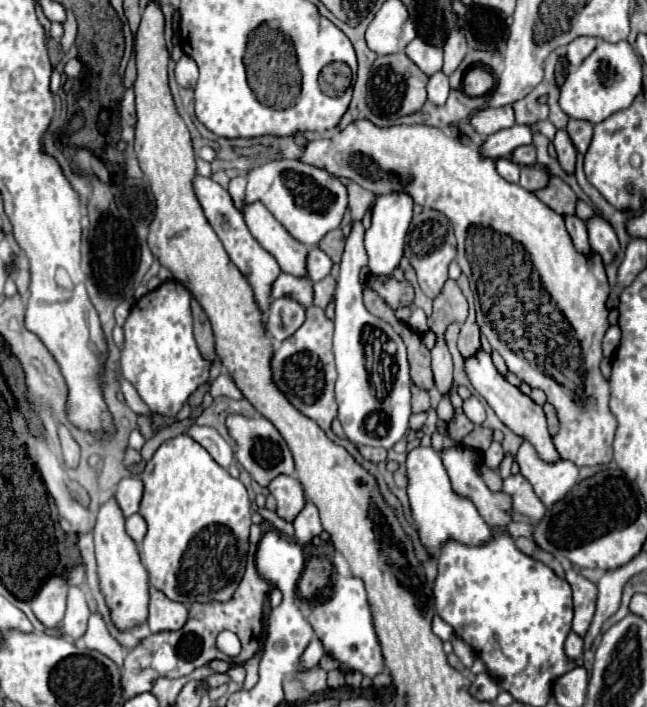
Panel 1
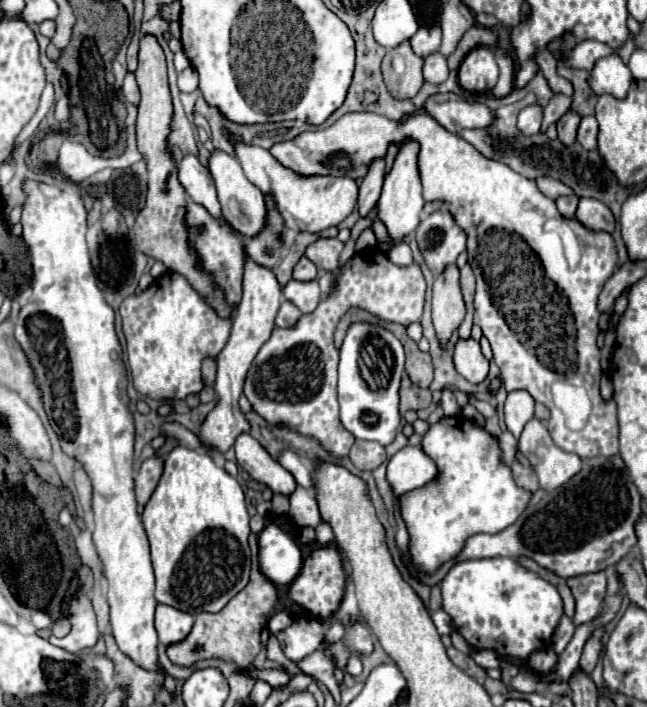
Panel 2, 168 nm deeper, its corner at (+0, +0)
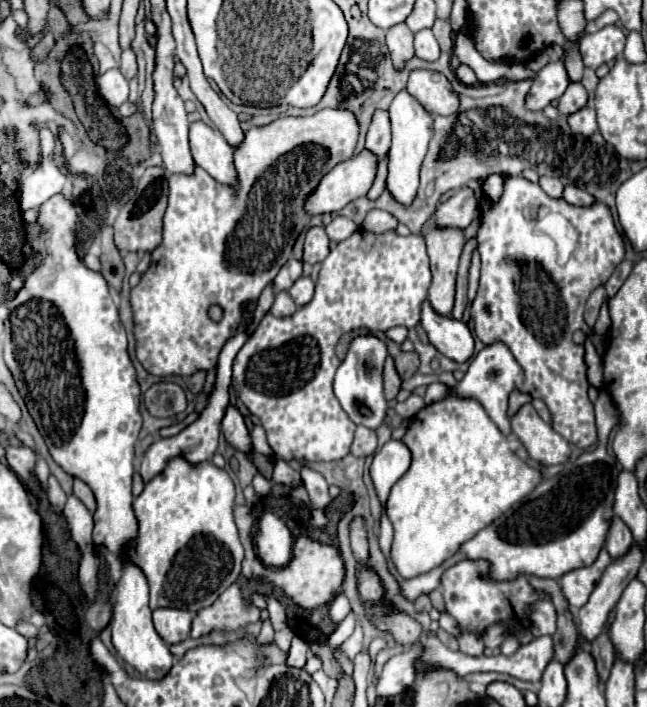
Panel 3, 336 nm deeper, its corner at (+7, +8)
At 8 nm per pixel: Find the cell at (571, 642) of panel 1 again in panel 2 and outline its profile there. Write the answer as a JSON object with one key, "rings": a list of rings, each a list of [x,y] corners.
{"rings":[[[563,615],[563,619],[559,621],[559,625],[557,625],[555,631],[553,631],[553,637],[551,637],[551,649],[553,649],[555,653],[561,653],[561,651],[567,647],[567,643],[571,641],[573,631],[575,631],[573,621],[571,621],[569,617]]]}

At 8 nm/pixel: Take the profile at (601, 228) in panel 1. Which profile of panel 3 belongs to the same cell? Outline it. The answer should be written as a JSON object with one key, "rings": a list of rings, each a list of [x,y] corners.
{"rings":[[[566,187],[564,189],[564,199],[570,205],[576,205],[576,207],[590,207],[590,205],[596,203],[596,199],[592,195],[588,195],[586,191],[582,191],[578,187]]]}

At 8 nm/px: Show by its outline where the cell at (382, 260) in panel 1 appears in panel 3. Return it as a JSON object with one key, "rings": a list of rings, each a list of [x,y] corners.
{"rings":[[[400,91],[394,97],[388,113],[392,123],[392,147],[388,151],[386,189],[396,203],[400,203],[402,207],[410,207],[418,191],[420,165],[424,161],[424,155],[428,151],[428,141],[432,137],[432,115],[428,115],[428,111],[424,111],[424,107],[420,107],[420,103],[416,103],[416,99],[408,95],[408,91]]]}

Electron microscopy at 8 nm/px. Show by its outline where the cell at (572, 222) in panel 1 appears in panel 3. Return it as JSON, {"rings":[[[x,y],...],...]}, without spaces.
{"rings":[[[540,177],[540,187],[554,199],[560,199],[564,193],[564,185],[560,183],[560,179],[552,179],[552,177]]]}

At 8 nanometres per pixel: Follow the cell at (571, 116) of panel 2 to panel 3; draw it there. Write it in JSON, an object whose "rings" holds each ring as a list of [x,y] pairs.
{"rings":[[[570,83],[568,89],[564,91],[564,95],[558,99],[558,111],[560,115],[568,117],[572,113],[576,113],[578,109],[582,109],[588,101],[588,93],[580,83]]]}

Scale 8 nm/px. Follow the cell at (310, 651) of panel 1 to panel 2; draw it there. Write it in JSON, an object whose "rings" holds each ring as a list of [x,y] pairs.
{"rings":[[[337,619],[337,621],[329,627],[329,631],[327,631],[327,635],[325,635],[325,641],[329,641],[329,643],[337,643],[337,641],[341,641],[343,635],[345,635],[345,629],[347,629],[347,625],[345,625],[343,621]]]}

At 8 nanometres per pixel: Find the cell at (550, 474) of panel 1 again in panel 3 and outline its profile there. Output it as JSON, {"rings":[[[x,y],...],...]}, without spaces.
{"rings":[[[530,403],[512,417],[512,433],[522,441],[530,459],[546,467],[562,465],[570,457],[568,441],[544,423]]]}

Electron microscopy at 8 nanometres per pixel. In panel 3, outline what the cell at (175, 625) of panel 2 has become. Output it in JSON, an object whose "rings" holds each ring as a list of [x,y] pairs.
{"rings":[[[160,607],[160,609],[154,609],[152,617],[154,617],[154,627],[156,627],[158,635],[168,645],[184,641],[190,633],[190,623],[192,623],[192,613],[190,611]]]}

